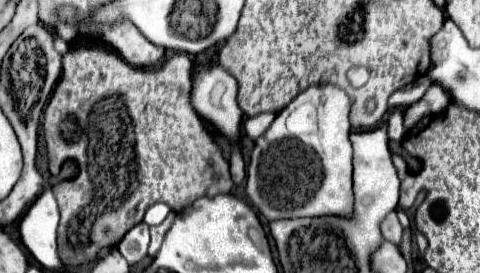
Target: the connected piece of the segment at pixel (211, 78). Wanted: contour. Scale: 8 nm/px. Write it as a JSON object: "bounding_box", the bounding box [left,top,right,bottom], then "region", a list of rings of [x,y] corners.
{"bounding_box":[191,66,241,140],"region":[[[199,66],[191,70],[193,90],[191,90],[191,104],[197,110],[197,114],[205,120],[209,120],[221,134],[225,134],[231,140],[237,140],[239,136],[239,124],[241,124],[241,108],[237,106],[237,80],[231,80],[233,76],[223,70],[221,66]]]}

